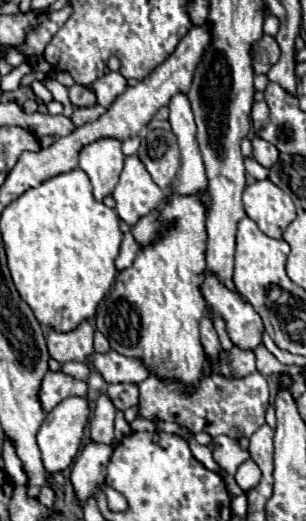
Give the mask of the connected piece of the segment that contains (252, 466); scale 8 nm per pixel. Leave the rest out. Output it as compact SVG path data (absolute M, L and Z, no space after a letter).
M246 459L240 467L238 467L238 471L236 471L236 483L244 489L244 491L248 491L250 487L254 487L256 483L258 483L258 479L260 479L260 471L258 471L258 465L252 461L252 459Z

